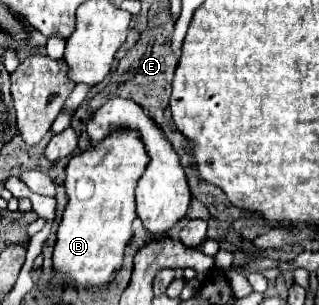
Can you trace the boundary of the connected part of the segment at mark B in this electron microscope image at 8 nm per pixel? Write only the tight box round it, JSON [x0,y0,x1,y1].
[54,129,150,289]

